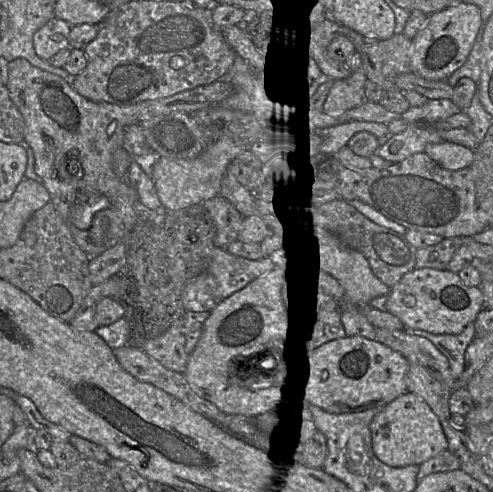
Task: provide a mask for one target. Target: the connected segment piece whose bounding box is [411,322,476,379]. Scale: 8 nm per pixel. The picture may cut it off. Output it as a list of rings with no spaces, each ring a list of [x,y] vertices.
[[[474,322],[468,323],[458,334],[432,334],[419,329],[411,332],[430,340],[447,357],[455,379],[462,375],[465,368],[465,351],[476,336]]]

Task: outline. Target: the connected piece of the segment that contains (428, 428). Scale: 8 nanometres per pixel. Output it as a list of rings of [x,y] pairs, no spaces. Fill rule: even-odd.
[[[410,391],[382,407],[371,421],[370,431],[375,456],[391,467],[421,465],[448,449],[438,417],[420,396]]]

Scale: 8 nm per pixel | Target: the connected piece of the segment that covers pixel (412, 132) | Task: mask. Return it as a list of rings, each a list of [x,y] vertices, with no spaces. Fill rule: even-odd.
[[[428,99],[425,104],[419,107],[410,107],[401,117],[409,126],[401,133],[394,134],[390,140],[380,146],[376,154],[391,163],[400,162],[407,157],[425,151],[428,144],[444,141],[439,135],[440,129],[435,129],[432,124],[438,120],[447,118],[461,111],[450,99]]]

